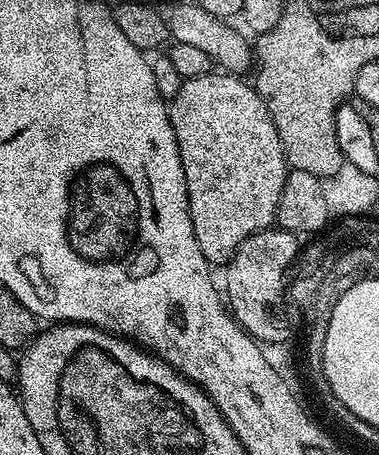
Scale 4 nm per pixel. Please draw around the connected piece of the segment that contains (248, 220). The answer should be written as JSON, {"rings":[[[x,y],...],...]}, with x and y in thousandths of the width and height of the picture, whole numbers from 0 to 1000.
{"rings":[[[559,156],[528,169],[496,169],[478,200],[449,215],[451,277],[478,332],[478,358],[488,367],[488,402],[499,429],[499,464],[509,481],[509,516],[520,516],[520,543],[549,578],[567,587],[599,576],[673,512],[718,501],[728,492],[726,466],[741,446],[741,420],[763,378],[757,347],[731,297],[731,279],[683,213],[670,185],[652,187],[639,167],[596,156]]]}

